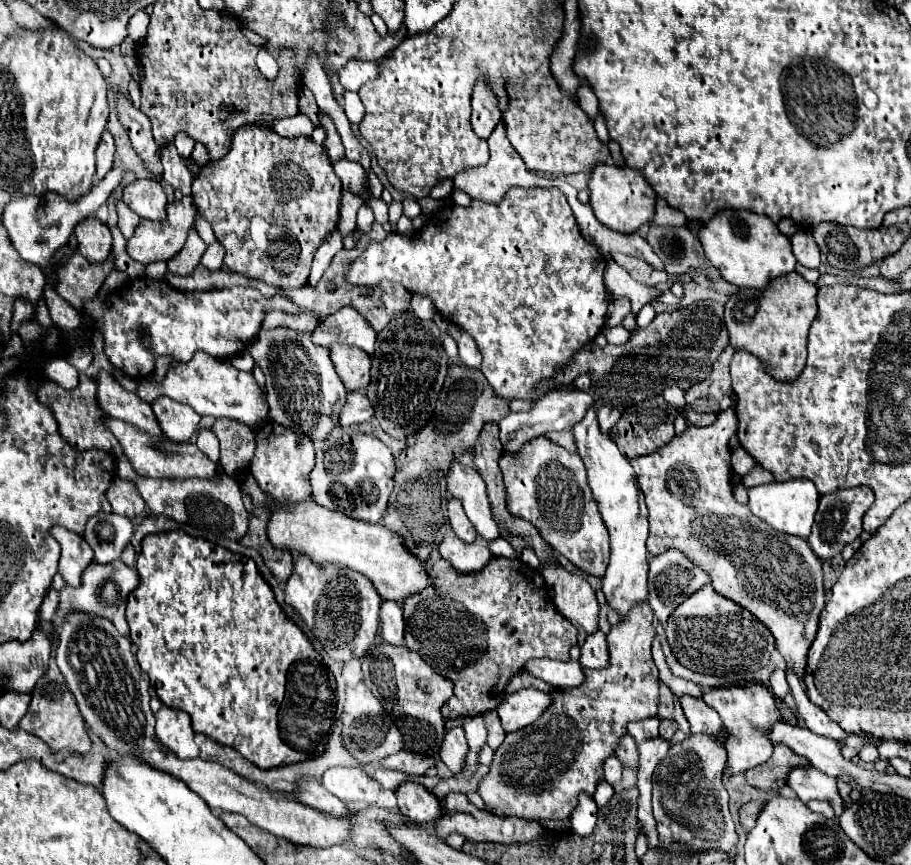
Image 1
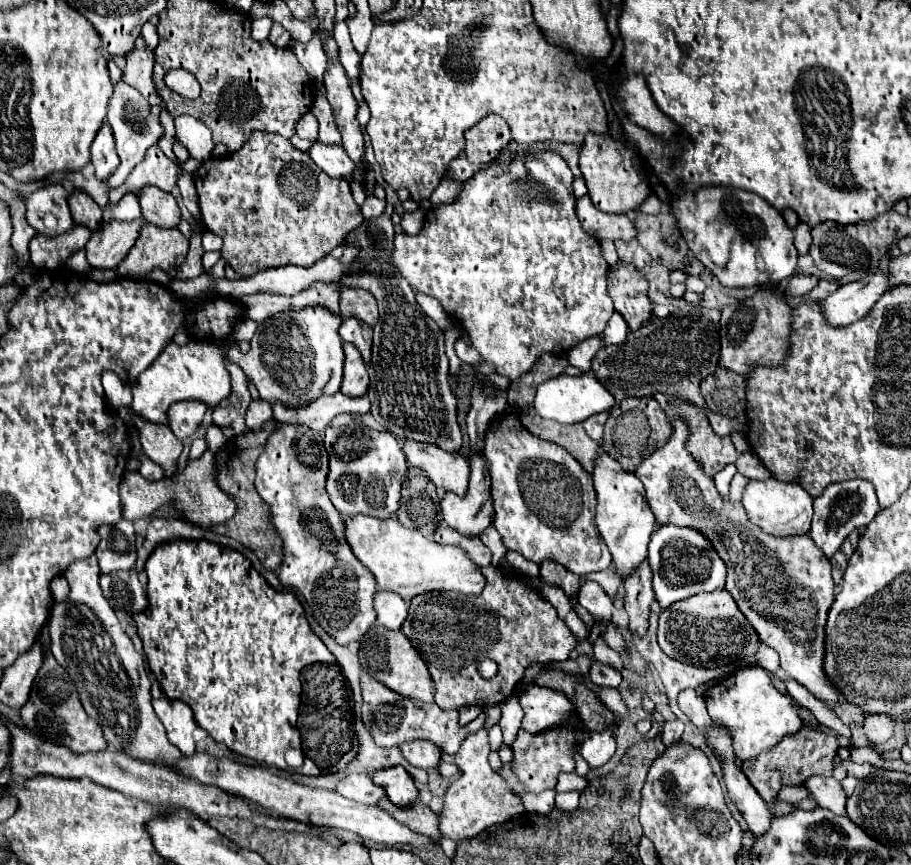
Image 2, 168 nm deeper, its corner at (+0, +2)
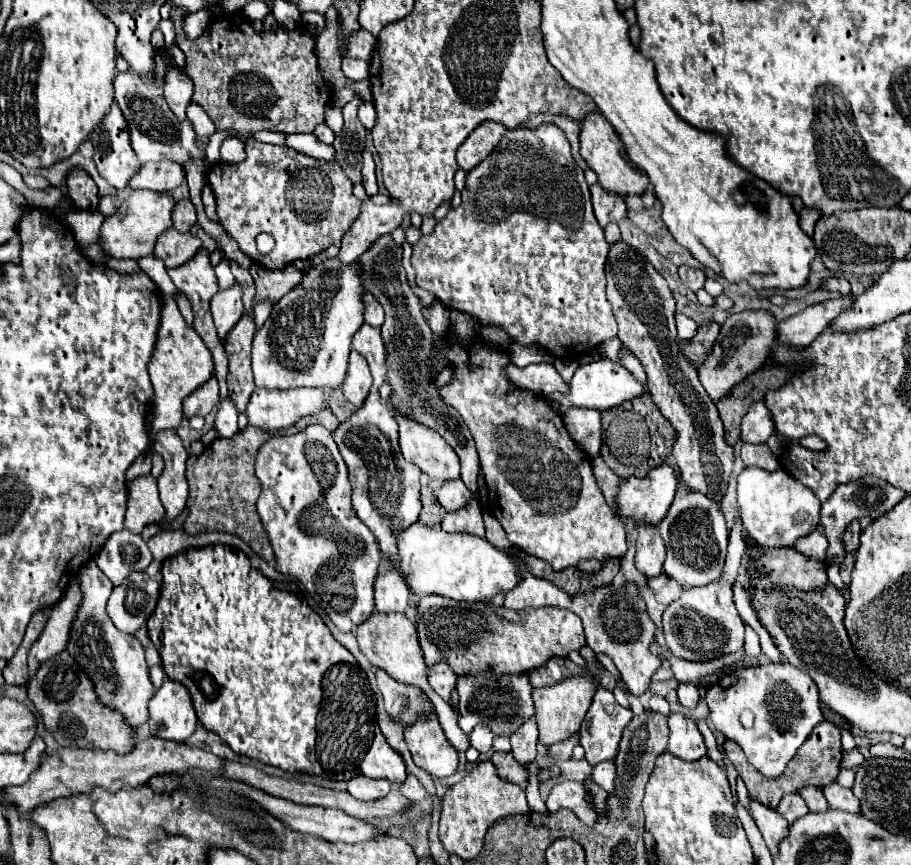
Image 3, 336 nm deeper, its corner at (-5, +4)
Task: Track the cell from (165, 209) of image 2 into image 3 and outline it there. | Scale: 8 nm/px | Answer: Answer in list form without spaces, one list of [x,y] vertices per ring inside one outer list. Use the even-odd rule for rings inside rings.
[[[190,200],[176,202],[172,210],[172,224],[178,232],[188,232],[196,224],[196,210]]]

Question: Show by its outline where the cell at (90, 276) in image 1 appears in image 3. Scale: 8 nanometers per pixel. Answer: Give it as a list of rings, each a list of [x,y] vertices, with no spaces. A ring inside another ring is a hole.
[[[126,187],[118,190],[117,200],[121,203],[118,212],[104,220],[100,230],[100,246],[112,258],[144,258],[152,254],[156,238],[172,226],[172,208],[174,200],[166,198],[164,194],[150,192],[150,190],[132,190]]]

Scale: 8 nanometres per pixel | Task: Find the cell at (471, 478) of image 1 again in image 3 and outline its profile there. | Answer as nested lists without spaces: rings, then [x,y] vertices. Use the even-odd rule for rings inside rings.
[[[396,416],[396,420],[400,426],[400,450],[406,460],[420,466],[432,480],[448,482],[460,478],[460,460],[438,432],[402,416]]]

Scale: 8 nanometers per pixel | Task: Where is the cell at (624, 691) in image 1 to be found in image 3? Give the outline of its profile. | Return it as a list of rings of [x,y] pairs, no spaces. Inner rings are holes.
[[[656,528],[638,532],[636,538],[636,568],[650,580],[662,574],[662,564],[666,556],[666,546],[658,536]]]

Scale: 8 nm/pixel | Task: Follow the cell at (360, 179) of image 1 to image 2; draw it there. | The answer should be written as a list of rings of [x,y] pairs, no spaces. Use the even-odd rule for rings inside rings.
[[[315,142],[309,148],[309,156],[331,178],[345,178],[353,170],[353,162],[345,154],[343,146],[325,146],[321,142]]]

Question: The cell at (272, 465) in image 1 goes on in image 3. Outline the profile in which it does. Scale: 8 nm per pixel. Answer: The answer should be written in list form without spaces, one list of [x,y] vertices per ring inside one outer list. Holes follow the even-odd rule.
[[[310,424],[306,430],[292,436],[272,436],[256,454],[256,476],[262,484],[258,514],[274,548],[276,570],[284,576],[294,576],[300,580],[338,630],[354,632],[356,626],[366,622],[376,608],[374,578],[380,566],[380,548],[374,534],[352,510],[346,464],[338,452],[338,446],[334,444],[332,432],[320,424]]]

